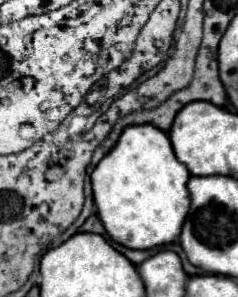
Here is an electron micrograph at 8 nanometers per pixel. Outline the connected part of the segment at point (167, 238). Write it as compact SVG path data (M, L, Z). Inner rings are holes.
M131 125L91 173L93 199L105 231L127 249L155 249L173 243L189 213L187 181L191 173L177 161L165 131L153 125Z

